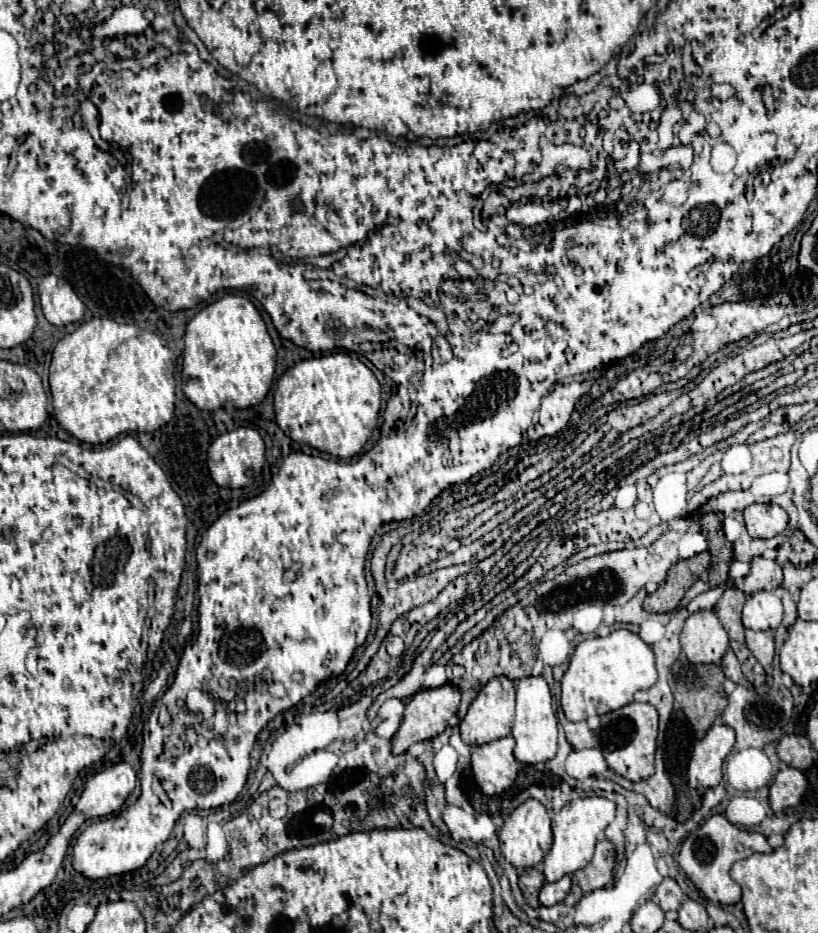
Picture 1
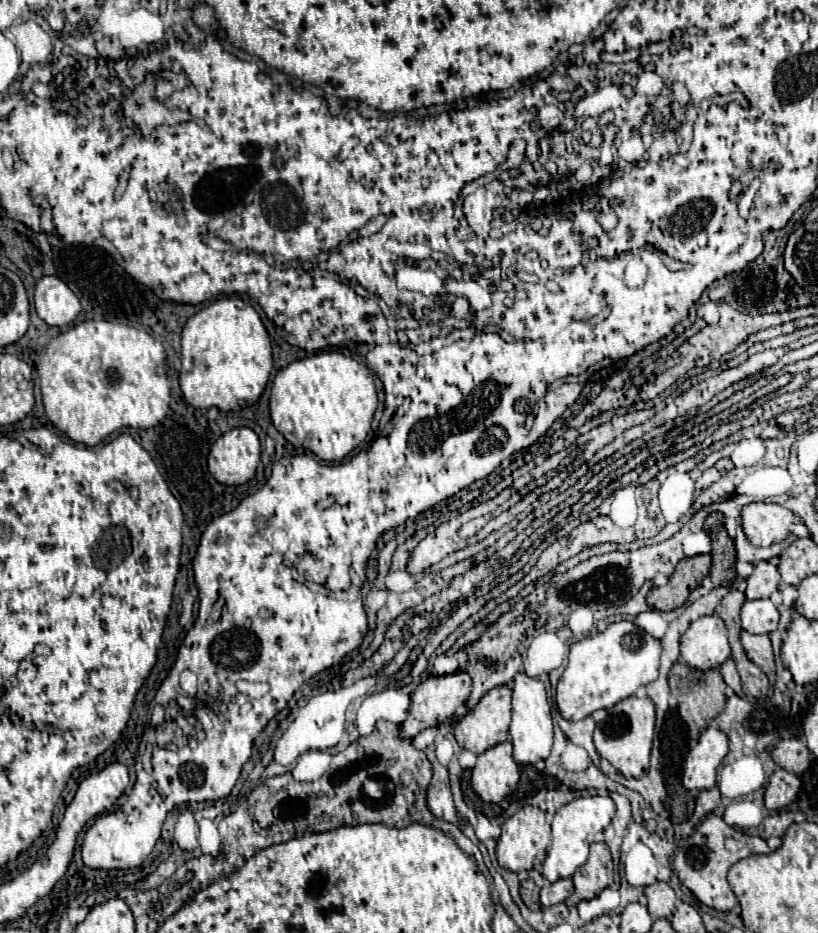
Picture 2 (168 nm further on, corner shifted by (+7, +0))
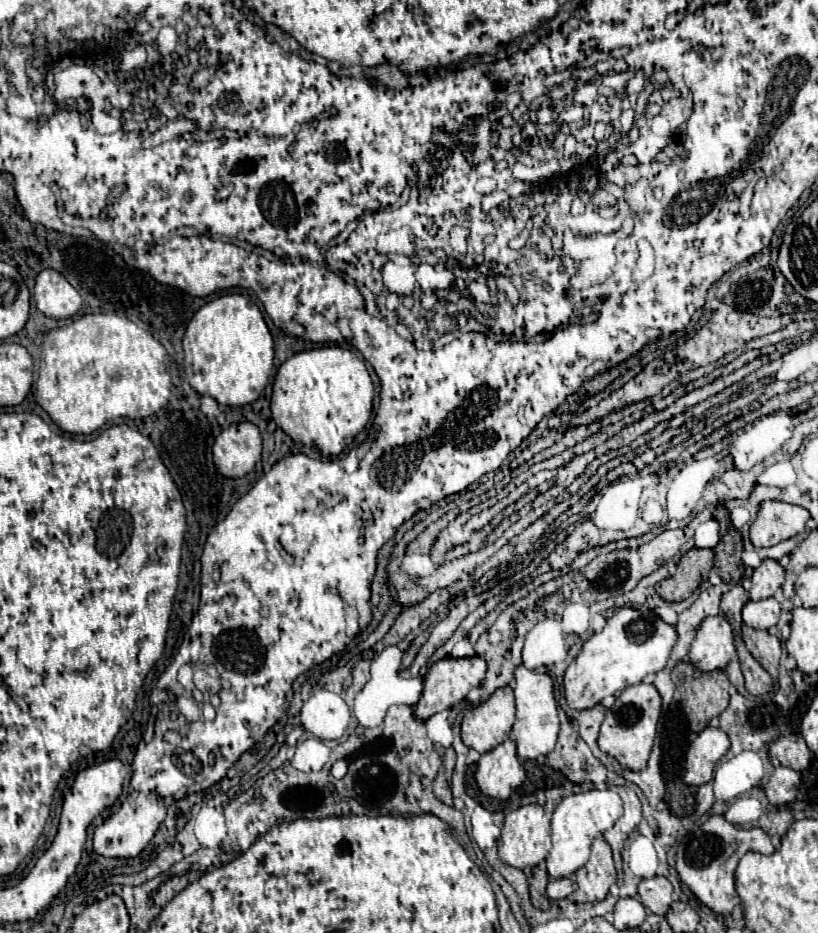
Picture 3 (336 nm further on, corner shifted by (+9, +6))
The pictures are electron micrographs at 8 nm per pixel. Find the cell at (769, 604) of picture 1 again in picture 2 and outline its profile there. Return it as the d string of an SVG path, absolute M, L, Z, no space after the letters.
M769 599L745 601L741 607L741 623L749 633L771 633L777 629L779 611Z

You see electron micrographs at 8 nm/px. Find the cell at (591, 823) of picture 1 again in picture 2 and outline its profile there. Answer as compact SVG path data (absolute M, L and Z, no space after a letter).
M579 797L573 799L571 803L563 805L551 823L551 847L547 851L547 857L543 861L543 877L549 879L551 883L557 879L565 879L571 877L587 859L589 853L589 845L593 843L595 835L601 833L611 817L615 815L615 803L611 797Z

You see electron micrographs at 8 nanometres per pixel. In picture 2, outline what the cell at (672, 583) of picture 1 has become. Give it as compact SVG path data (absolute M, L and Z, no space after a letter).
M695 555L681 559L669 577L667 585L653 587L647 595L647 605L655 611L671 611L685 603L691 589L695 589L701 579L709 573L711 555Z

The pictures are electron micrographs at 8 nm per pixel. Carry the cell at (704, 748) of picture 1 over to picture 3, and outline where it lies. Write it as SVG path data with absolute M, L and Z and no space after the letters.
M707 725L686 752L684 781L687 785L705 785L713 777L715 763L729 751L725 731Z

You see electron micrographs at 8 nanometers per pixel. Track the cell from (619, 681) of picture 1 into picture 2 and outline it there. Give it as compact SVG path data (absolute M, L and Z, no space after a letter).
M629 621L611 623L603 633L575 641L569 651L569 663L557 685L557 707L559 707L561 717L567 721L581 721L581 719L589 717L593 711L609 709L615 703L619 703L621 699L631 697L639 687L657 679L659 655L661 655L659 641Z

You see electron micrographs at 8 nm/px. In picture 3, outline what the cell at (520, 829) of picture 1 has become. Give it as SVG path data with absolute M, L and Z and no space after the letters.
M523 805L505 815L505 823L499 839L499 859L505 865L517 869L535 867L547 857L549 849L551 849L551 827L549 827L549 817L545 815L541 805Z

